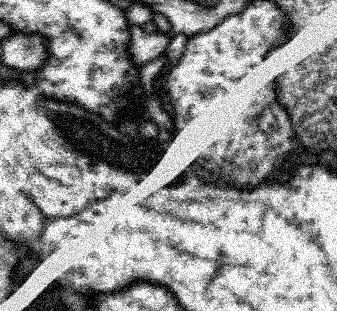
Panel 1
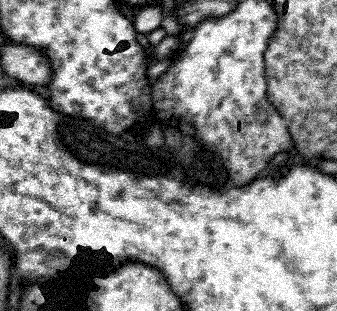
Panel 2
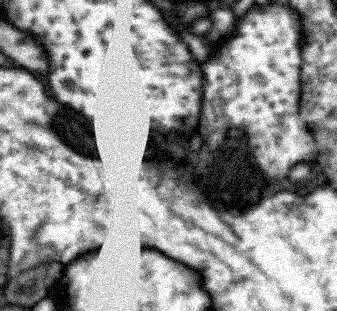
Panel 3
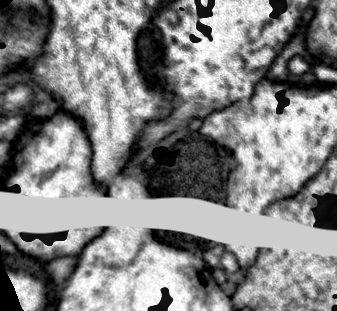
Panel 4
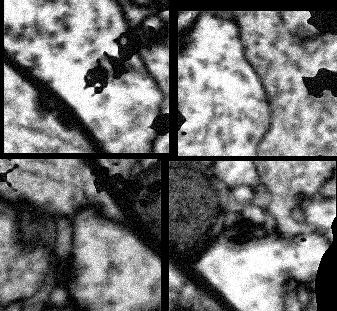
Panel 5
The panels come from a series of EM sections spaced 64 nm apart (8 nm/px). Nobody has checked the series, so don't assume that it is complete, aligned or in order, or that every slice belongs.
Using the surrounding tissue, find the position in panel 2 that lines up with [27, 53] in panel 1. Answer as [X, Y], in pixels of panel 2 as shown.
[42, 64]

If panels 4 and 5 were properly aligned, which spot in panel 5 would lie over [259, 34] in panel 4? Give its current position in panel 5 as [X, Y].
[97, 37]

